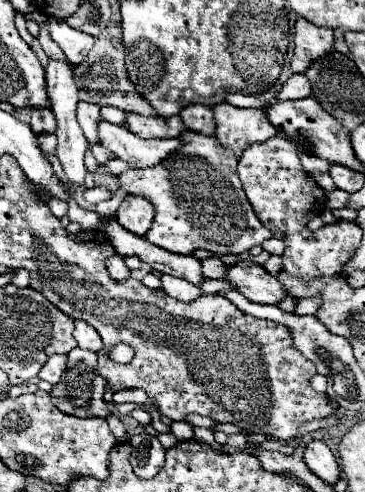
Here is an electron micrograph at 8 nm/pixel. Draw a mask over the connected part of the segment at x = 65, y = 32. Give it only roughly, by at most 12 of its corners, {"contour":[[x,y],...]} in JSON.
{"contour":[[48,18],[50,38],[72,64],[92,50],[94,38]]}

